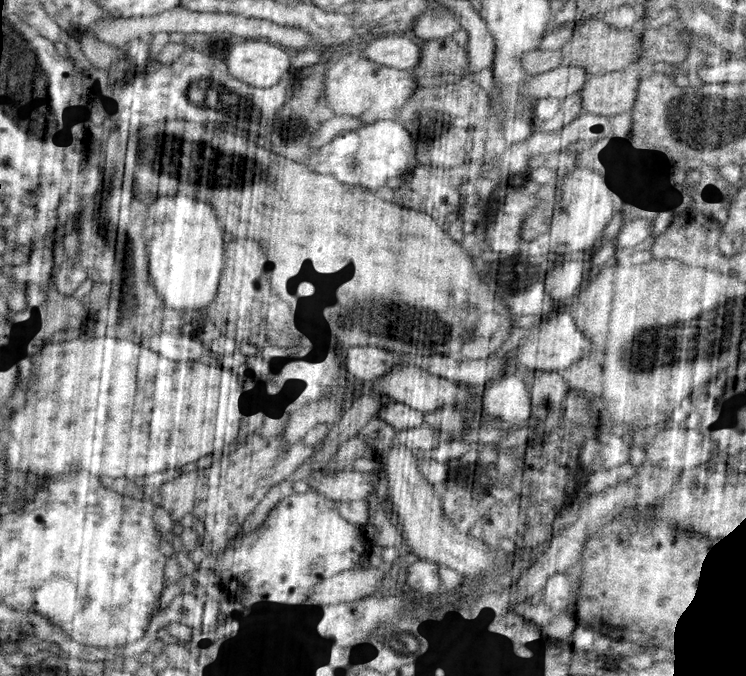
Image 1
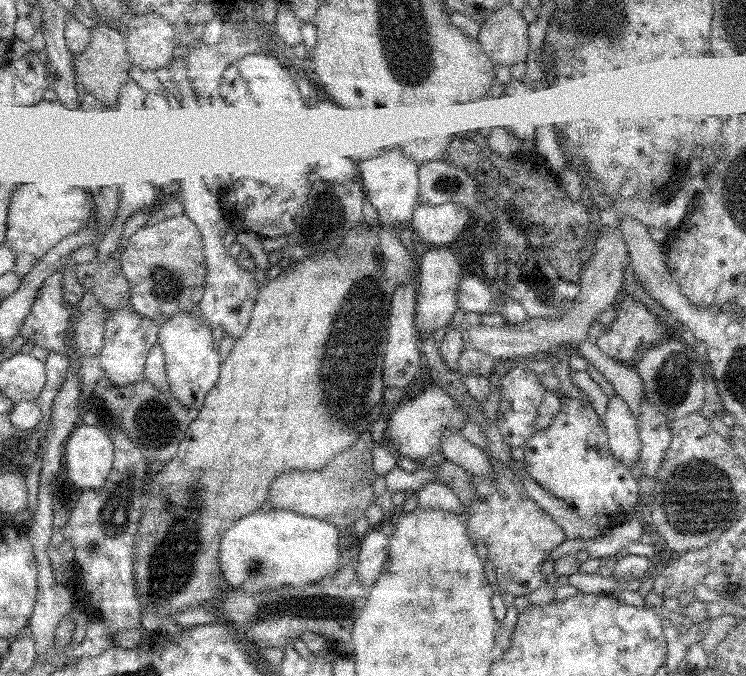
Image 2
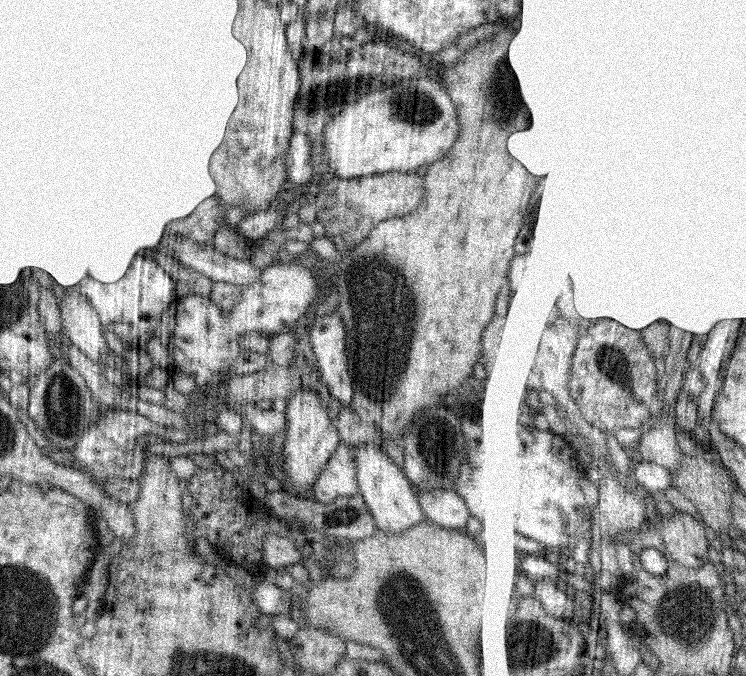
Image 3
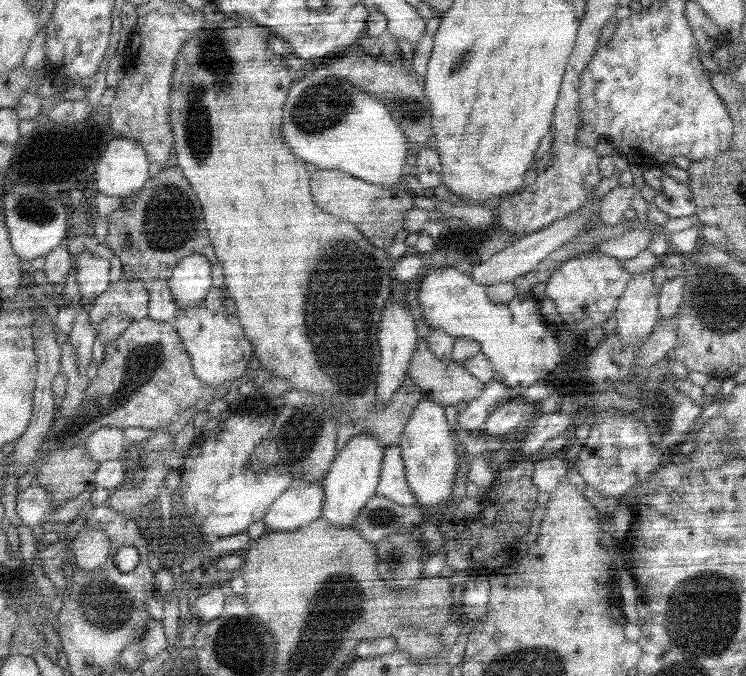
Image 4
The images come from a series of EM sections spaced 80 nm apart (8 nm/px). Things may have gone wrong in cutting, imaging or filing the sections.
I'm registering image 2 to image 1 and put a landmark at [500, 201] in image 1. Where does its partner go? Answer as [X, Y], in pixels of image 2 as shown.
[247, 221]

